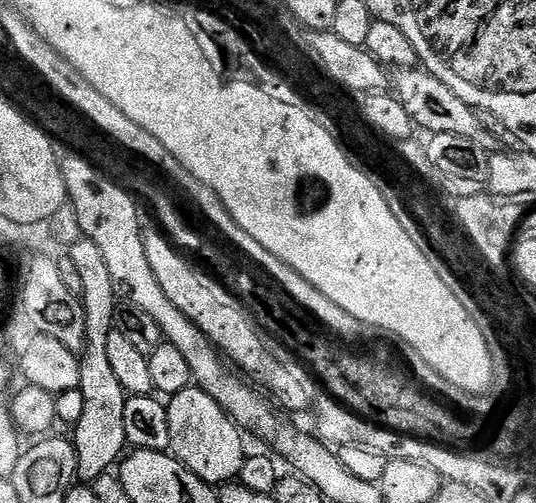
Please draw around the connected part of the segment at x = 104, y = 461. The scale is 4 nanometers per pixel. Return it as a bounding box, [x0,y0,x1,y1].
[66,238,128,484]

